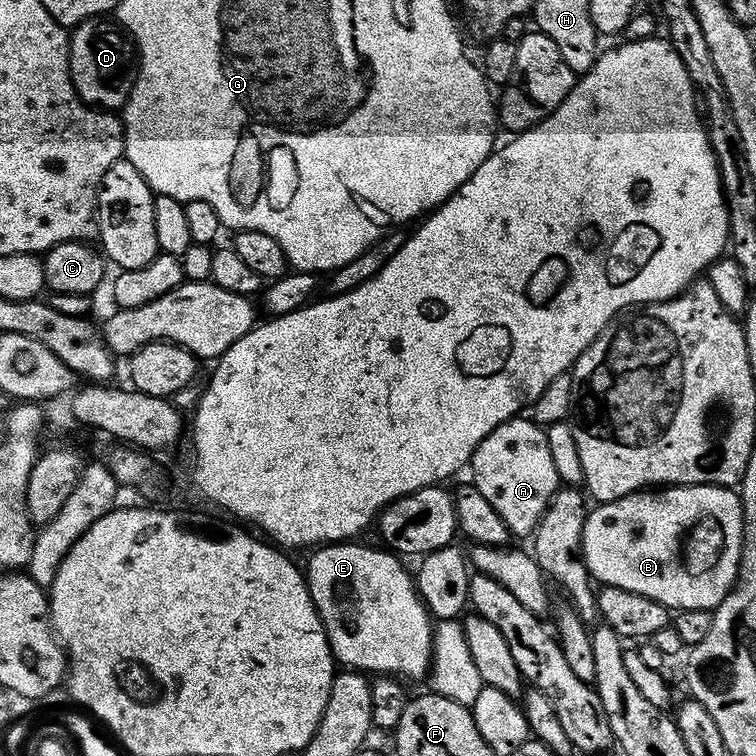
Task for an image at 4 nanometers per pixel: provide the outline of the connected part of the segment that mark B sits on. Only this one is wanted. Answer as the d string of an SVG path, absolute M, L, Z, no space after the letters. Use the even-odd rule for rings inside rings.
M677 484L600 502L584 518L580 555L593 581L654 598L670 610L715 610L736 583L742 550L740 493L718 484Z

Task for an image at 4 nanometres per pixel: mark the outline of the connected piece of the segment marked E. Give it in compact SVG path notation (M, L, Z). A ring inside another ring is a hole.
M341 542L317 547L313 551L316 553L308 560L308 568L306 564L310 598L324 624L335 663L344 664L340 666L363 674L387 674L405 681L423 681L432 662L434 624L428 608L417 592L413 573L404 569L405 561L399 555L383 547L367 548L364 544L356 543L360 542Z

